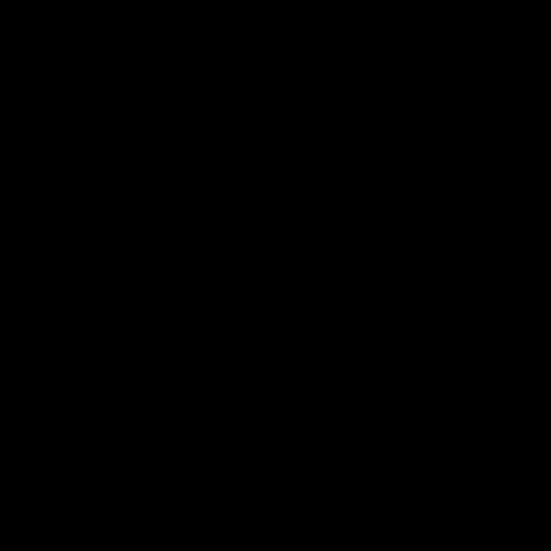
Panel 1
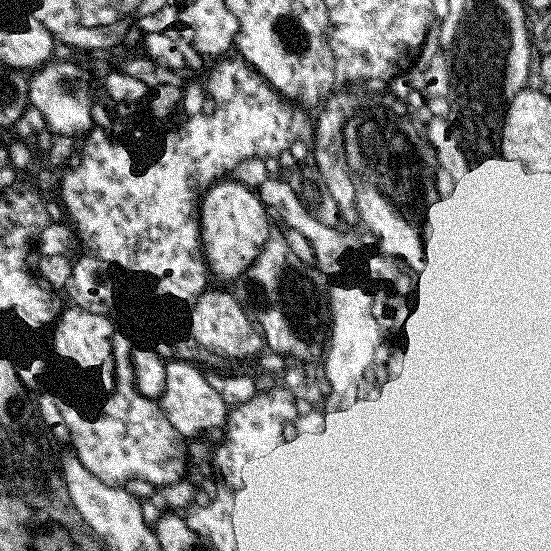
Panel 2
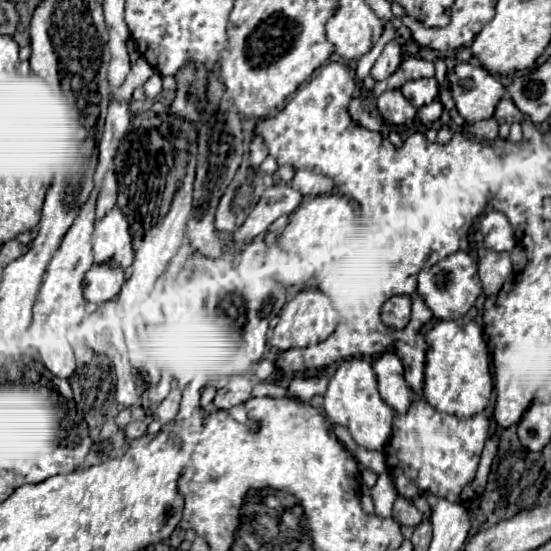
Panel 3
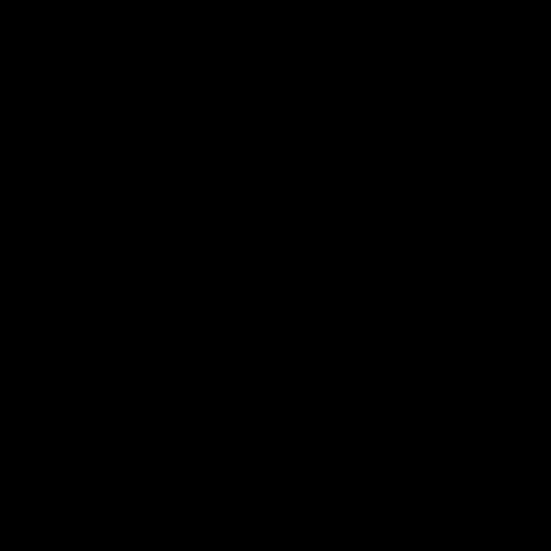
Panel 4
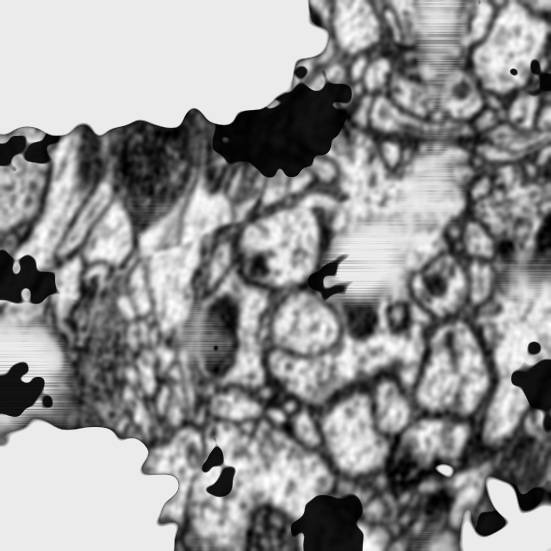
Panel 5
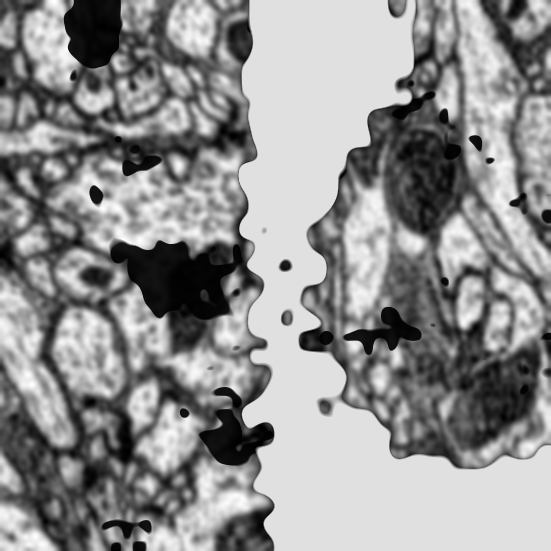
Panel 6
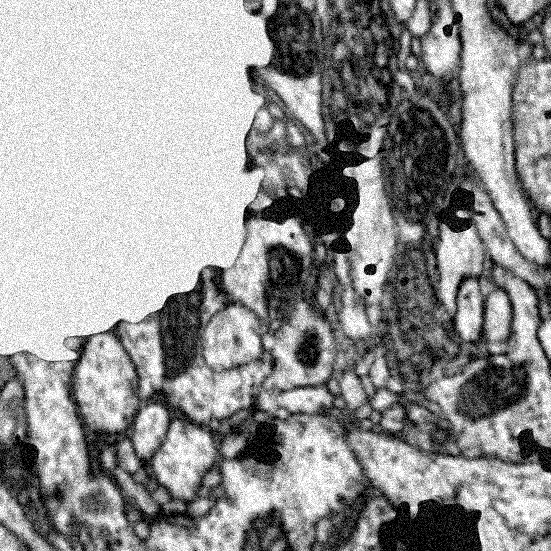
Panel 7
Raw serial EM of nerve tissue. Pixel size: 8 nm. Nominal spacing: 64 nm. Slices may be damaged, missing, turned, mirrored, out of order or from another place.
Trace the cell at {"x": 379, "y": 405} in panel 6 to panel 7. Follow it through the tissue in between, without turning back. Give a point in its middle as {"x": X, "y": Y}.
{"x": 381, "y": 401}

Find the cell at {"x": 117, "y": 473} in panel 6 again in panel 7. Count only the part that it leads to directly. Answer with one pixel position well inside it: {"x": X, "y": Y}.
{"x": 139, "y": 493}

